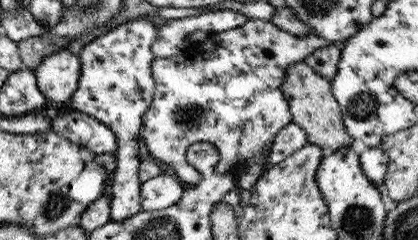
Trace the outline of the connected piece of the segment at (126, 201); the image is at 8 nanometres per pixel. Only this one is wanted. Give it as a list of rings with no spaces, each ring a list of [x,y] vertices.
[[[144,16],[128,20],[115,28],[107,31],[103,36],[98,36],[82,47],[78,53],[80,63],[80,78],[78,88],[70,95],[68,107],[80,111],[92,119],[106,125],[116,137],[116,165],[108,175],[110,181],[110,220],[112,222],[122,221],[140,211],[140,187],[141,182],[136,175],[140,159],[138,158],[138,135],[143,127],[143,118],[150,108],[154,94],[154,81],[151,73],[152,56],[150,47],[158,34],[158,28]]]

